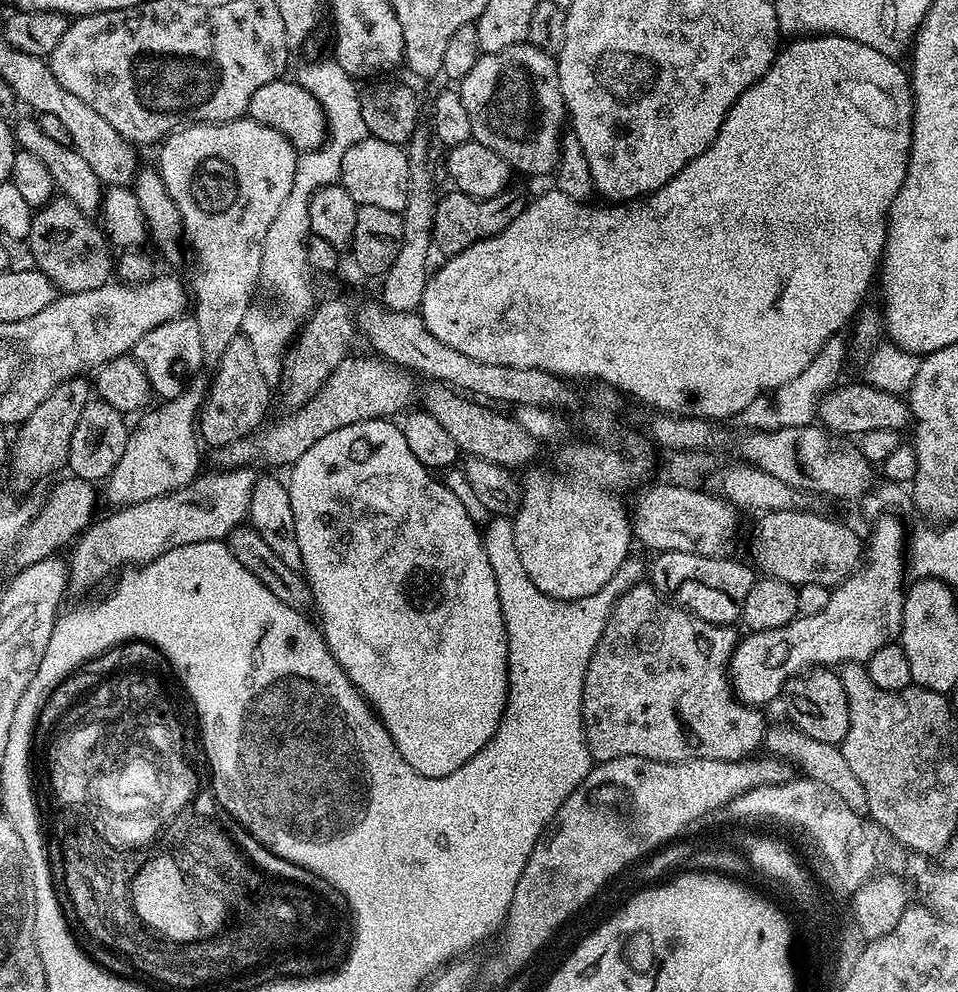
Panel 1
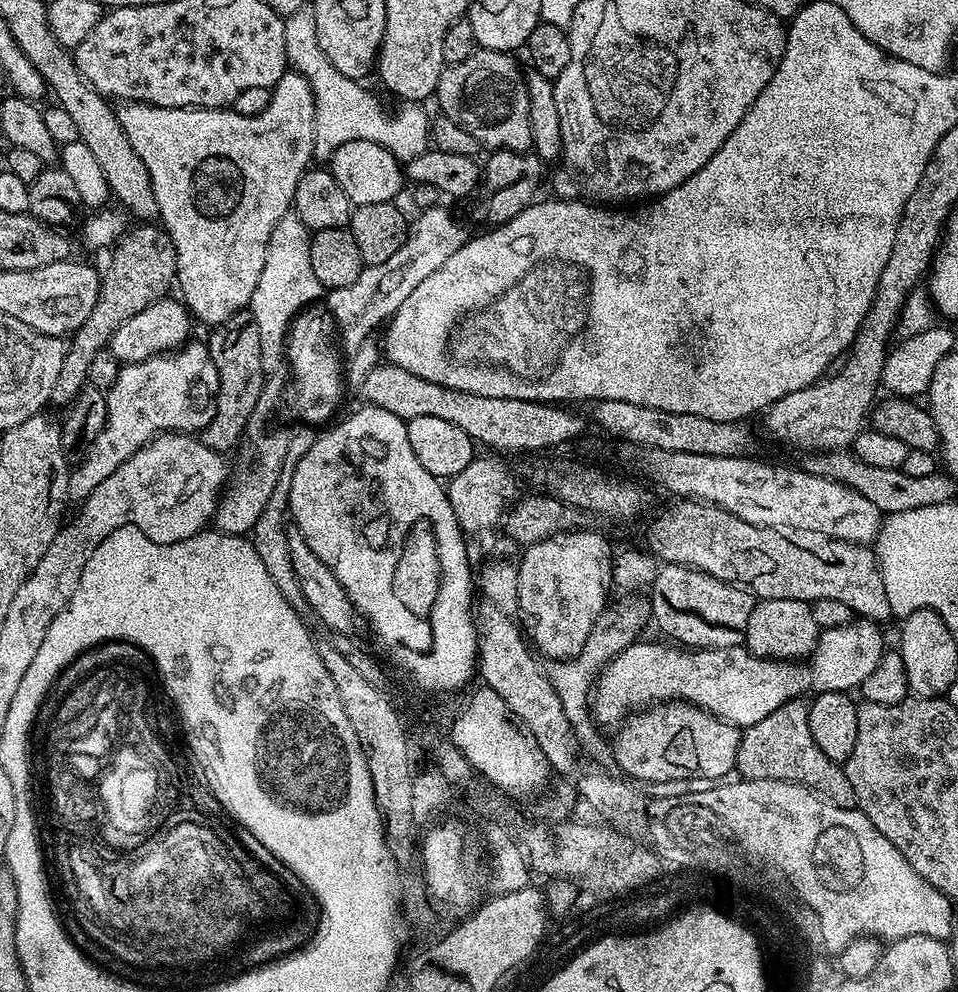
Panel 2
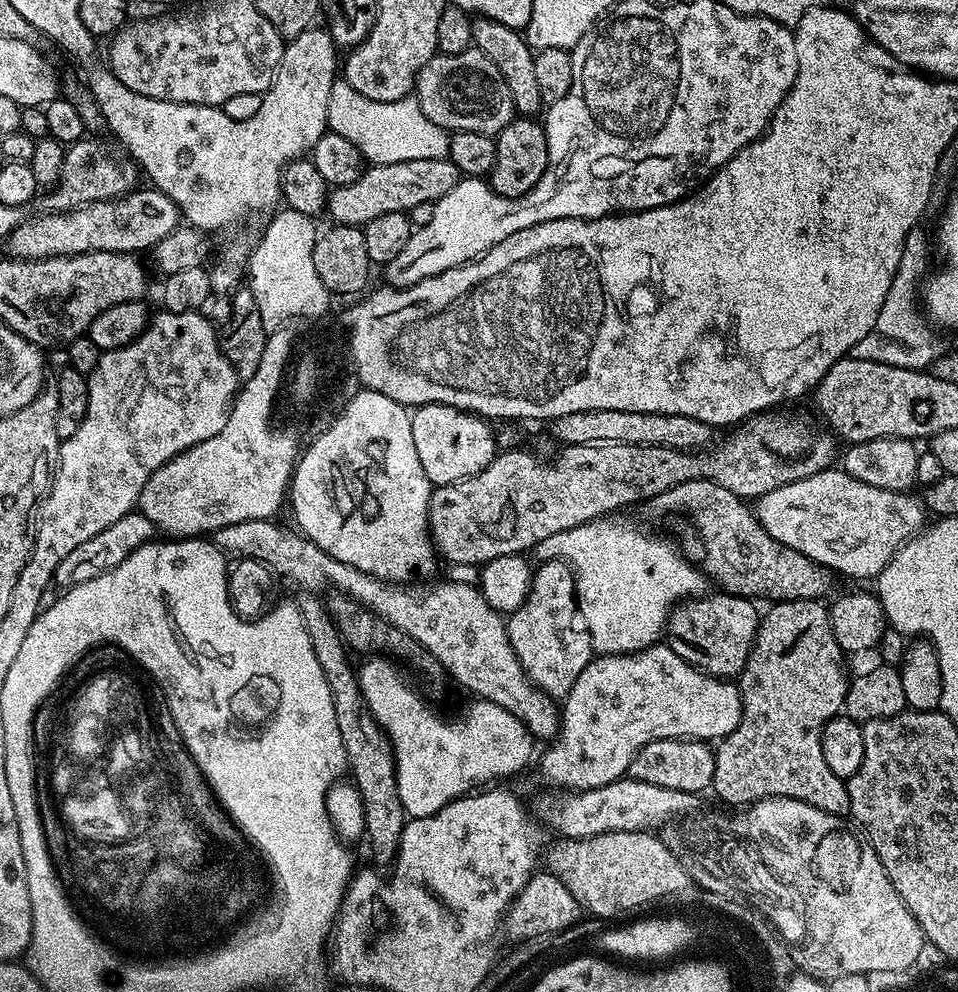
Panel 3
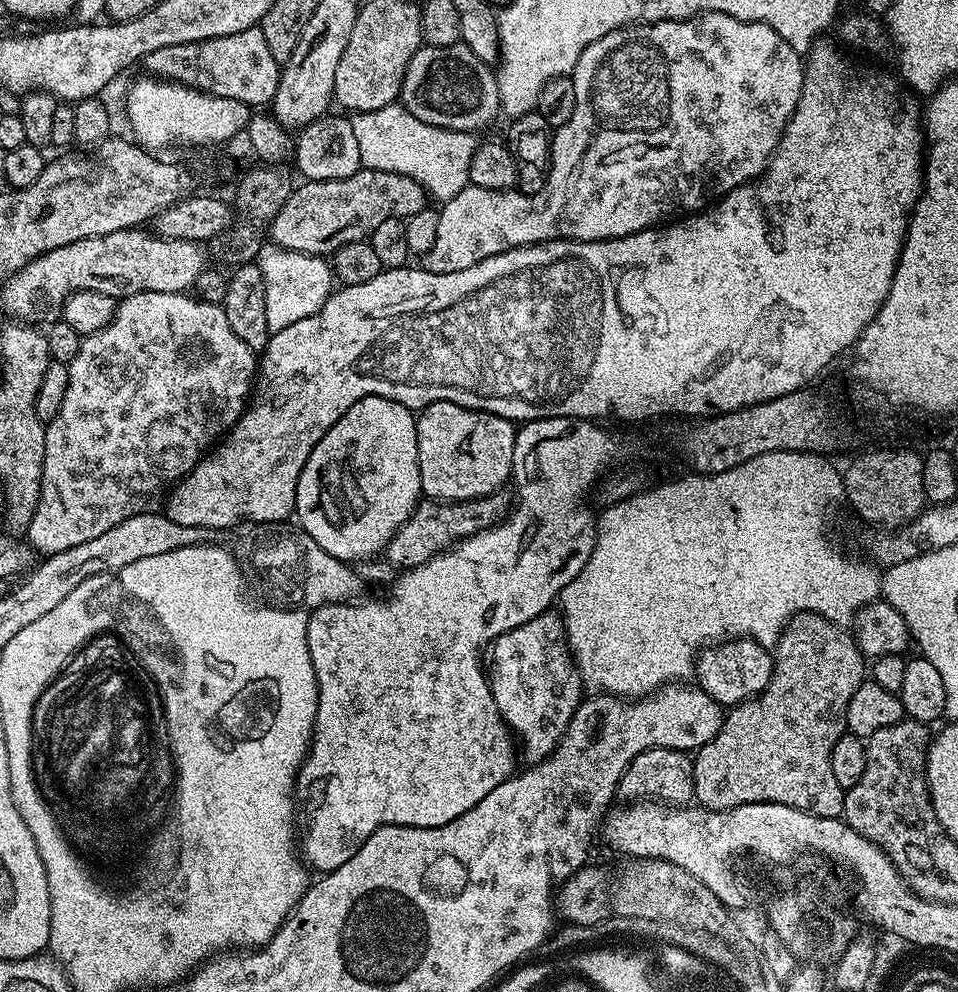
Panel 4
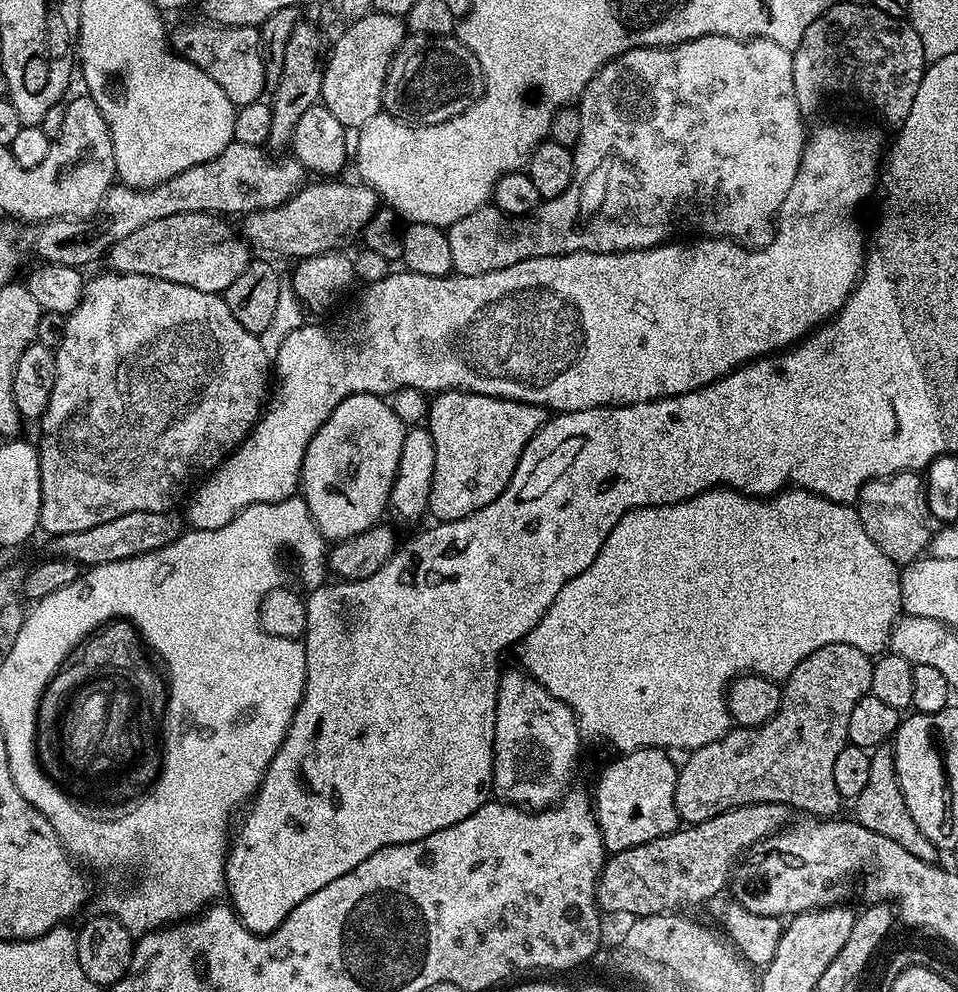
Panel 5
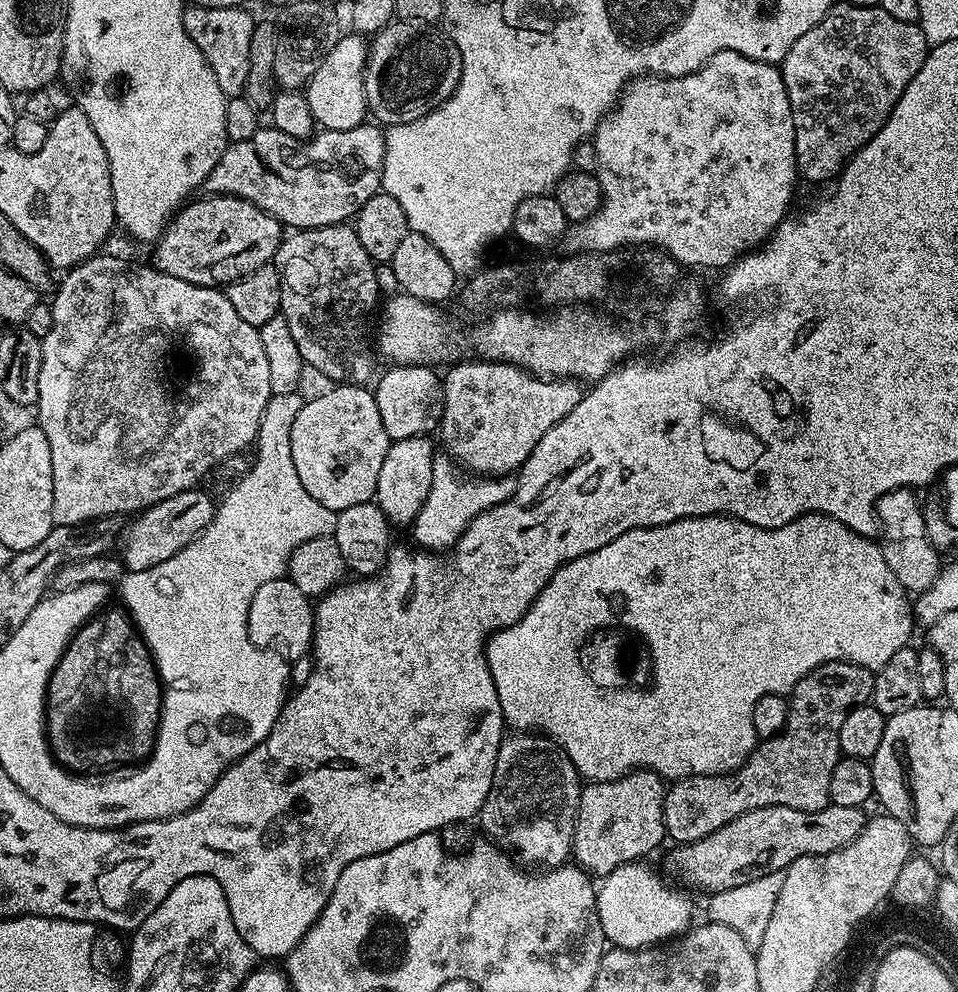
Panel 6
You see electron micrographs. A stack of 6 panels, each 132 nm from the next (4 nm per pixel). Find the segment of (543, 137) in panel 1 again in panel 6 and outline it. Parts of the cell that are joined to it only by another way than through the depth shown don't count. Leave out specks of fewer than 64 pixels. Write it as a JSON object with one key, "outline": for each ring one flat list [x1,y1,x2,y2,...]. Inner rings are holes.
{"outline":[[393,22,371,37,368,60,364,64,364,94,369,113,376,115,381,125,414,122,433,112,456,89,462,57,437,32,428,26]]}

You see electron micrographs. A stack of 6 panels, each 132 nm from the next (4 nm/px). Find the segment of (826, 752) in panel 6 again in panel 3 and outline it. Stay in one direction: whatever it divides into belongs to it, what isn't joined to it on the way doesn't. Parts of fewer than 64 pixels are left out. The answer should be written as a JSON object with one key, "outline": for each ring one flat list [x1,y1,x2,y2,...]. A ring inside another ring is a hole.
{"outline":[[781,600,771,607,760,617,756,641,738,677,742,718,735,730,714,748,716,761,711,791,728,804,740,804,736,806,777,796,818,806,826,814,847,817,852,810,848,785,826,766,826,758,822,758,822,730,826,722,844,711,844,695,850,683,849,673,844,673,845,653,834,638,834,630,830,630,827,607,820,600]]}

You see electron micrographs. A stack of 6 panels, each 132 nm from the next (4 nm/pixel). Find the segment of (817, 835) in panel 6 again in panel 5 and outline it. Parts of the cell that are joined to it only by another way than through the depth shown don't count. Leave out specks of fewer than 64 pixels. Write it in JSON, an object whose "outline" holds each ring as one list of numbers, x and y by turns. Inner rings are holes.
{"outline":[[747,804,741,808,726,810,701,824,681,827,642,846,630,846,630,850,609,855,596,880,596,907,604,914,625,911,639,918,676,914,681,910,688,910,691,904,704,904,707,900,714,899,723,888,725,891,729,887,730,877,741,857,755,849,761,840,781,831,789,823,788,815,790,809,786,804]]}

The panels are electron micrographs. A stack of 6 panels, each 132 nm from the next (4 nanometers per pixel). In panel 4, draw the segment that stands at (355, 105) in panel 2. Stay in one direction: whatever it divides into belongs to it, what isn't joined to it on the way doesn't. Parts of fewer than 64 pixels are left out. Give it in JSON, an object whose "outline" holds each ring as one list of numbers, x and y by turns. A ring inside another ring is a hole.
{"outline":[[399,102,382,106,382,110,355,113,351,121,363,167,406,174,406,178,414,178,437,202,454,198,454,194,468,187,470,158,474,158,478,143,473,133,455,132,422,122]]}

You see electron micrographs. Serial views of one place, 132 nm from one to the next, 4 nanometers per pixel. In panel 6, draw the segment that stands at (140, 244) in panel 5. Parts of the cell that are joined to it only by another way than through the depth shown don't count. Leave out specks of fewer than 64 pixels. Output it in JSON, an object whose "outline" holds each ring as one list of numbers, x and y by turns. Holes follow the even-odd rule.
{"outline":[[204,194,201,197,201,200,193,199,185,203,184,207,168,221,168,226,159,240,155,241,154,267,157,272,165,272,174,278,182,278,182,282,190,282,203,288,220,288,258,270,275,257,276,251,280,249,282,225,269,212,237,196]]}

